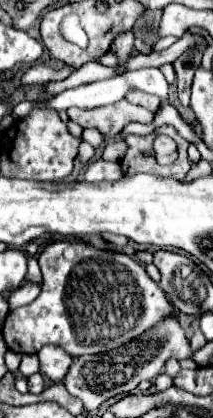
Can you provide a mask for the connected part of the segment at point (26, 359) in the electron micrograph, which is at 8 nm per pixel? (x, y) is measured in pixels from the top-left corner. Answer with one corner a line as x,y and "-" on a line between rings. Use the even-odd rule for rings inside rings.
23,355
21,365
19,365
19,375
29,377
29,375
33,375
37,371
39,371
39,359
37,359
37,355

